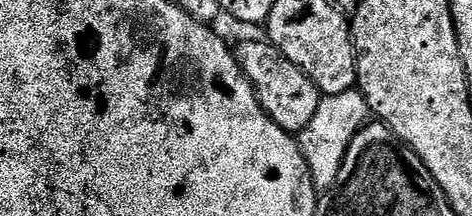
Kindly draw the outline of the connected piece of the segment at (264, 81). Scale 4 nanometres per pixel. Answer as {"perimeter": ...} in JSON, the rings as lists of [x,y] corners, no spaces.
{"perimeter":[[[249,40],[246,44],[236,45],[235,55],[237,57],[237,65],[245,71],[245,76],[249,80],[249,85],[253,87],[253,93],[257,95],[257,101],[261,104],[261,109],[265,111],[265,115],[275,121],[277,125],[290,134],[300,134],[307,126],[307,122],[311,122],[311,118],[315,116],[315,110],[319,106],[319,102],[323,99],[323,94],[311,82],[311,78],[307,78],[307,74],[300,72],[287,57],[281,55],[272,44],[257,40]]]}

